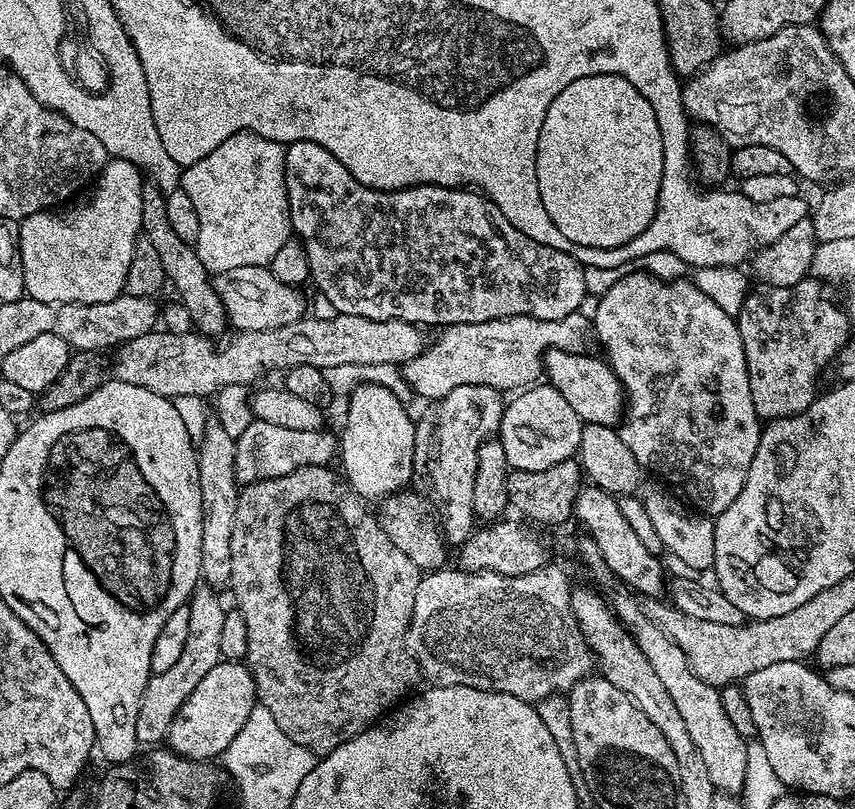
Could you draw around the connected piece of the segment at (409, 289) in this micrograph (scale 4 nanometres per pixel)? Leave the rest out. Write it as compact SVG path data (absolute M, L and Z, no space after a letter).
M294 142L285 150L285 186L289 200L289 217L292 220L292 231L298 237L306 250L306 258L310 262L310 280L315 291L330 298L336 311L342 316L357 316L358 318L370 318L371 320L401 320L421 326L428 324L477 324L478 322L490 322L501 320L511 316L529 316L539 320L553 320L554 318L566 318L566 314L574 314L581 311L584 298L586 299L586 282L583 281L585 265L565 252L563 248L546 246L542 242L534 242L534 238L526 238L518 226L514 226L494 206L494 202L487 196L476 190L464 188L435 188L432 184L419 184L413 188L401 186L397 192L383 192L375 186L369 186L358 182L330 150L326 150L323 144L314 142Z

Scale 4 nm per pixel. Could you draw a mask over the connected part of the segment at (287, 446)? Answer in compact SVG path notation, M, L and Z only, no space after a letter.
M257 419L246 426L246 431L235 442L234 466L236 479L241 485L282 478L306 466L328 466L338 456L337 437L332 437L328 430L290 430L286 426L273 426L271 422Z

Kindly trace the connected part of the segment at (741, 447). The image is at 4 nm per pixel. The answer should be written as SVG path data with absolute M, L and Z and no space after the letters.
M646 271L627 273L605 293L600 294L595 302L597 302L596 316L591 317L594 336L597 341L601 340L604 343L603 355L614 370L614 374L620 379L626 397L626 411L618 425L622 442L626 442L630 454L634 454L641 469L648 471L649 468L654 475L661 476L656 478L663 481L665 485L671 486L677 493L684 492L680 494L693 509L712 518L719 516L722 510L726 510L726 506L730 506L730 502L734 502L734 498L738 498L738 494L742 494L742 486L746 486L746 478L750 474L750 462L754 462L754 450L758 450L762 431L762 421L760 415L754 410L754 398L750 394L746 350L742 346L742 334L737 317L726 314L722 306L718 306L714 299L703 292L696 292L690 287L689 279L676 279L668 285L656 284L654 277Z

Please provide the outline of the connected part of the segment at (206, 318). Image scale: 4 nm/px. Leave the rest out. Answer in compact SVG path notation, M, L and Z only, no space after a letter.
M155 186L145 187L142 194L142 236L153 244L158 259L162 261L167 283L176 287L176 292L192 319L191 327L209 338L223 337L229 331L230 325L222 306L222 298L216 292L213 277L198 258L195 247L178 238L177 232L170 226L165 193Z

